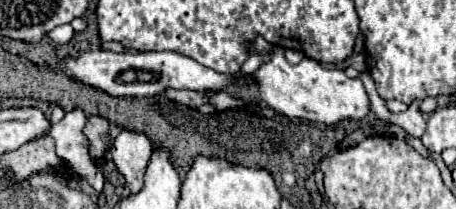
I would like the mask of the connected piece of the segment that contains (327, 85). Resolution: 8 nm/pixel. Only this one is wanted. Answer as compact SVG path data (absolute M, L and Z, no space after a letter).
M272 47L270 59L264 61L250 77L258 87L260 99L286 117L334 125L342 119L362 119L370 109L368 95L360 79L350 79L340 69L324 69L310 57L304 57L298 65L290 65L282 47Z

